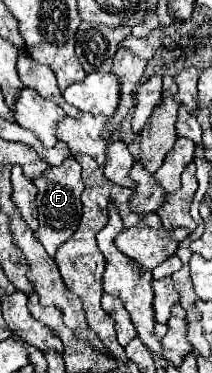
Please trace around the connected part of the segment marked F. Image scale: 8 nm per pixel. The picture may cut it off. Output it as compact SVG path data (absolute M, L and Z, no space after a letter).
M67 158L61 166L47 168L35 182L37 186L37 210L39 210L39 230L35 232L35 238L45 246L49 256L55 256L57 248L67 242L73 232L79 226L81 220L81 166L75 162L75 158Z

